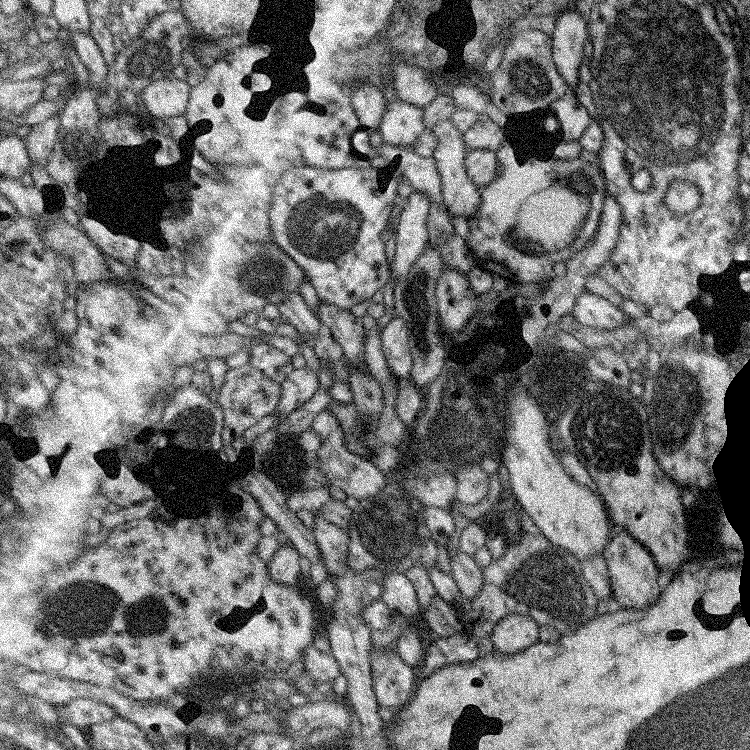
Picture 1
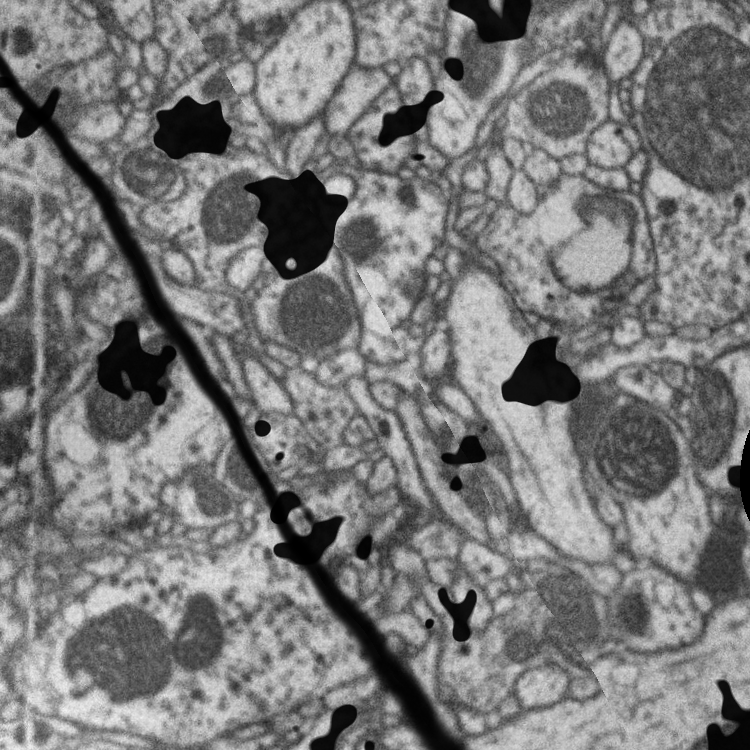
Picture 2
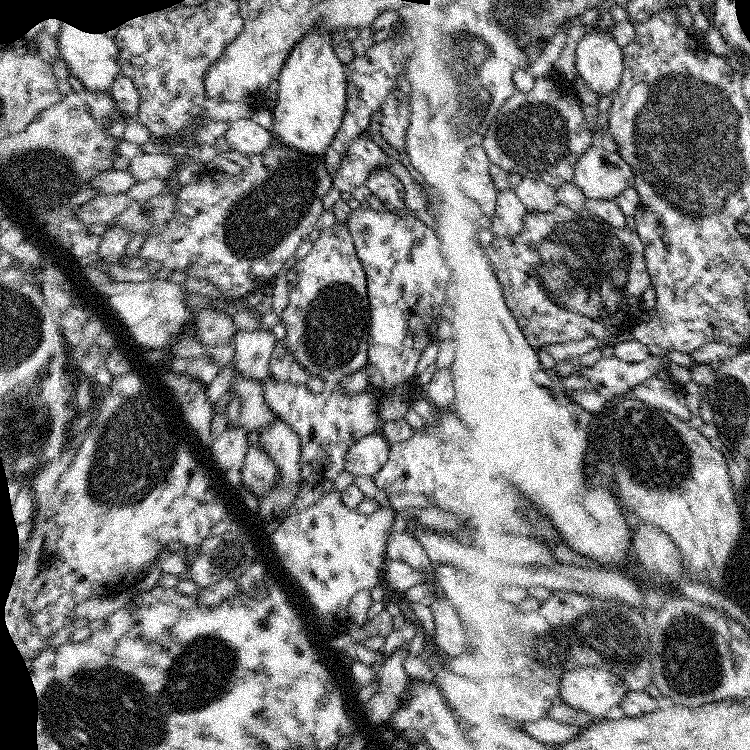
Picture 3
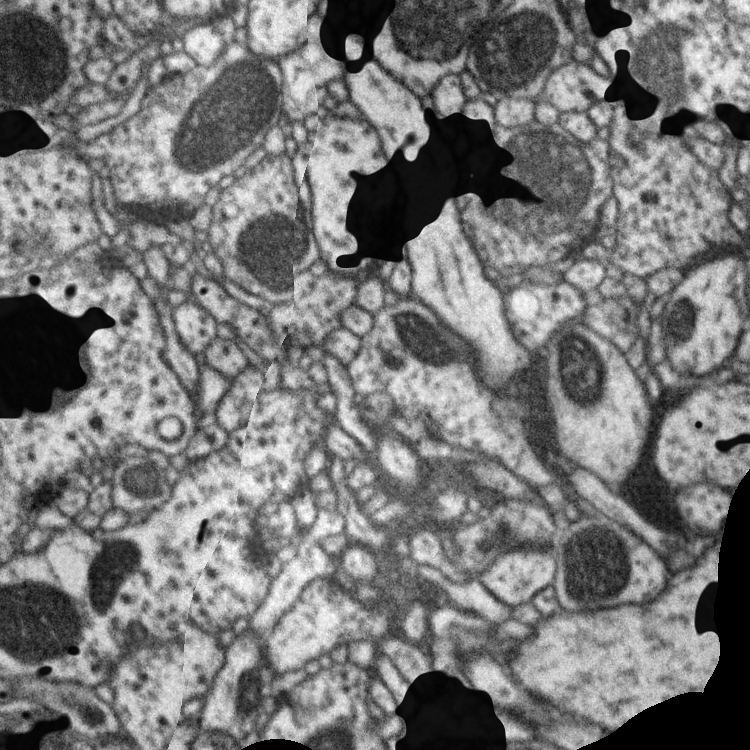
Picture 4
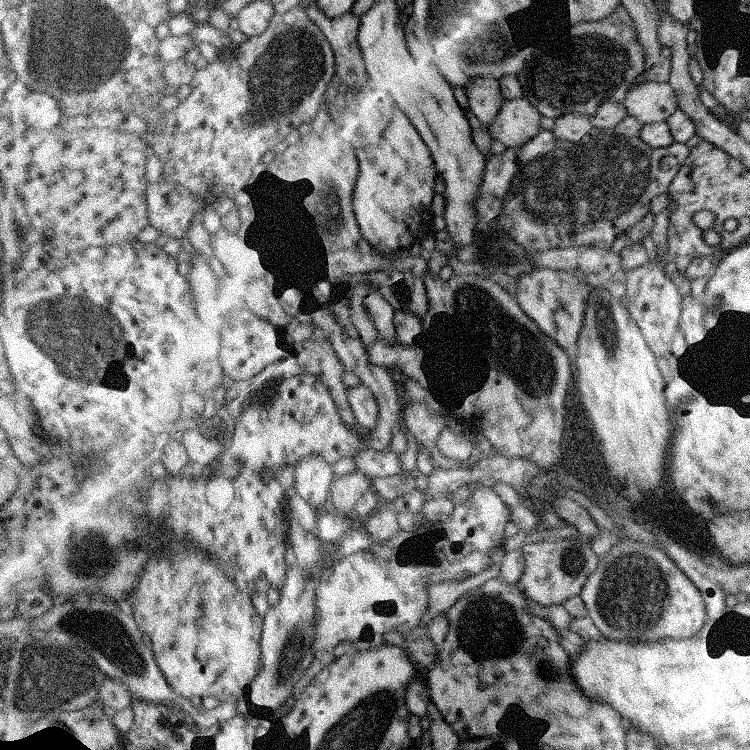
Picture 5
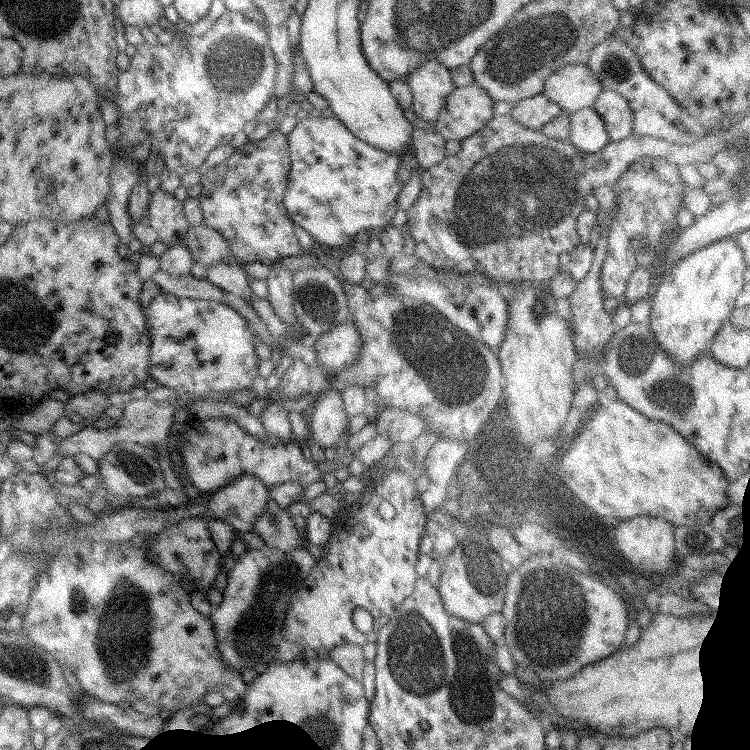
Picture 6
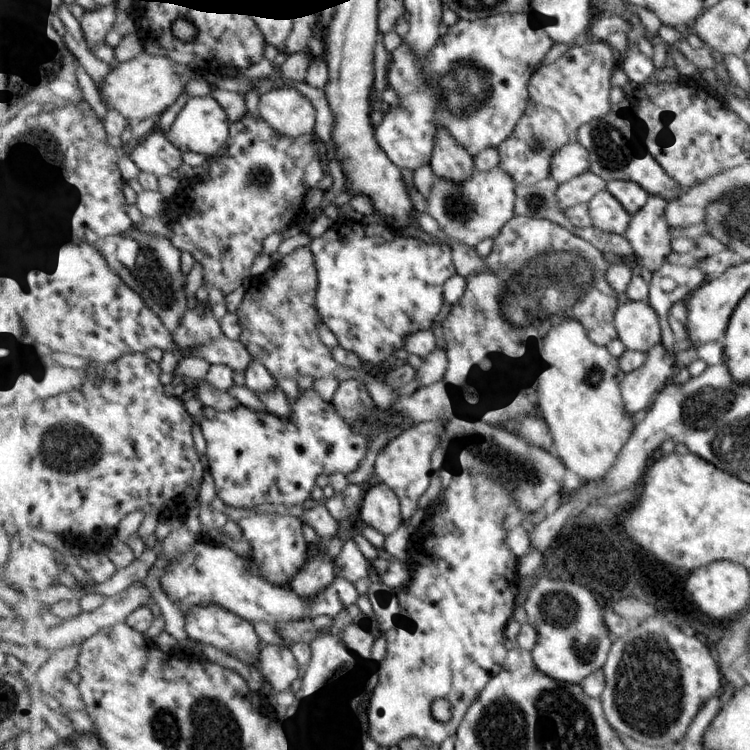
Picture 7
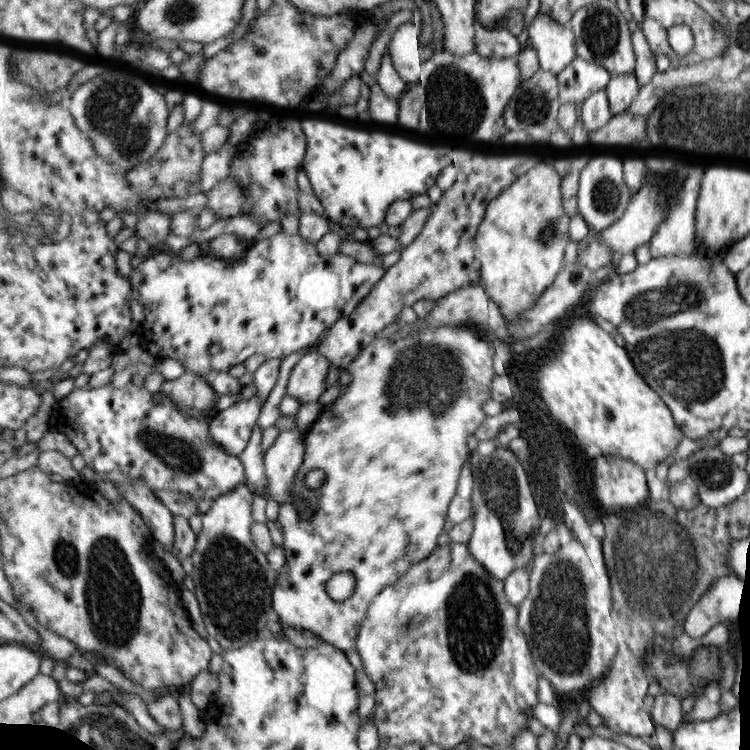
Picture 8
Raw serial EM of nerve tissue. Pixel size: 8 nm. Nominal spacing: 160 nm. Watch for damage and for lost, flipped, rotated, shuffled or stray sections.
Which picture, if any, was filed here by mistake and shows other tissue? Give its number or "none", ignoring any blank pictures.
none

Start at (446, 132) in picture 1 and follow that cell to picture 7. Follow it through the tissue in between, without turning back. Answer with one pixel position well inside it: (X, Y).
(451, 161)

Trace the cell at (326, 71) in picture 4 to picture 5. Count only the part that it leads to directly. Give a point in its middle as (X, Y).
(351, 69)

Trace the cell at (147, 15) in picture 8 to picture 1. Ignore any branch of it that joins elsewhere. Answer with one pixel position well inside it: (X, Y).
(168, 99)

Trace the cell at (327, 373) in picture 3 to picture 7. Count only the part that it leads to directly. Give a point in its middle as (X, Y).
(281, 323)

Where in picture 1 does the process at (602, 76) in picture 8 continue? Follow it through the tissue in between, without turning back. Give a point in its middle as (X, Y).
(489, 135)

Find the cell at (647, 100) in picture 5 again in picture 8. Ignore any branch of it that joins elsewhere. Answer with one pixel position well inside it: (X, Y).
(559, 49)

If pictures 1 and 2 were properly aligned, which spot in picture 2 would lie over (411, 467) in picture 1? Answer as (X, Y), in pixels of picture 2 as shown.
(446, 526)

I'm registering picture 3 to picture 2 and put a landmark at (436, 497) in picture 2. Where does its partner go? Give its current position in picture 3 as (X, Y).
(432, 526)

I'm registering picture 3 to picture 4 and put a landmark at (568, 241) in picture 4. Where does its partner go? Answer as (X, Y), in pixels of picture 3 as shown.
(604, 318)

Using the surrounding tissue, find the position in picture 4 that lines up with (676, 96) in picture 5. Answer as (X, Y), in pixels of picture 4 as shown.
(582, 73)

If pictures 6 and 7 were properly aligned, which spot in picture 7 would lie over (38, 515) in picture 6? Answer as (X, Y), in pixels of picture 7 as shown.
(124, 665)

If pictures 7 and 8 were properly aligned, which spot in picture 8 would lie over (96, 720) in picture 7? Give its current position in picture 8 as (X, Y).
(5, 551)

